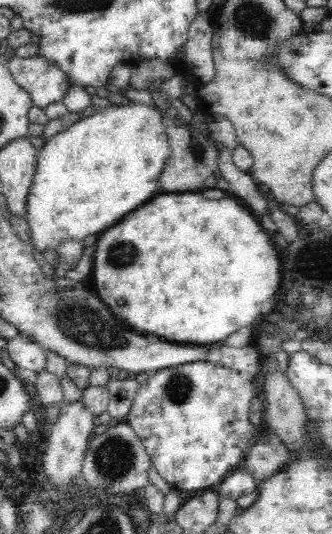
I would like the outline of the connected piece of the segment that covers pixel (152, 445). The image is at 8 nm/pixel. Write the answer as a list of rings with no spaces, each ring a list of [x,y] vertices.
[[[207,360],[195,361],[154,371],[137,389],[131,411],[124,420],[141,438],[153,467],[169,484],[171,491],[201,491],[216,488],[249,451],[255,430],[250,419],[250,403],[255,394],[254,384],[234,369]]]

